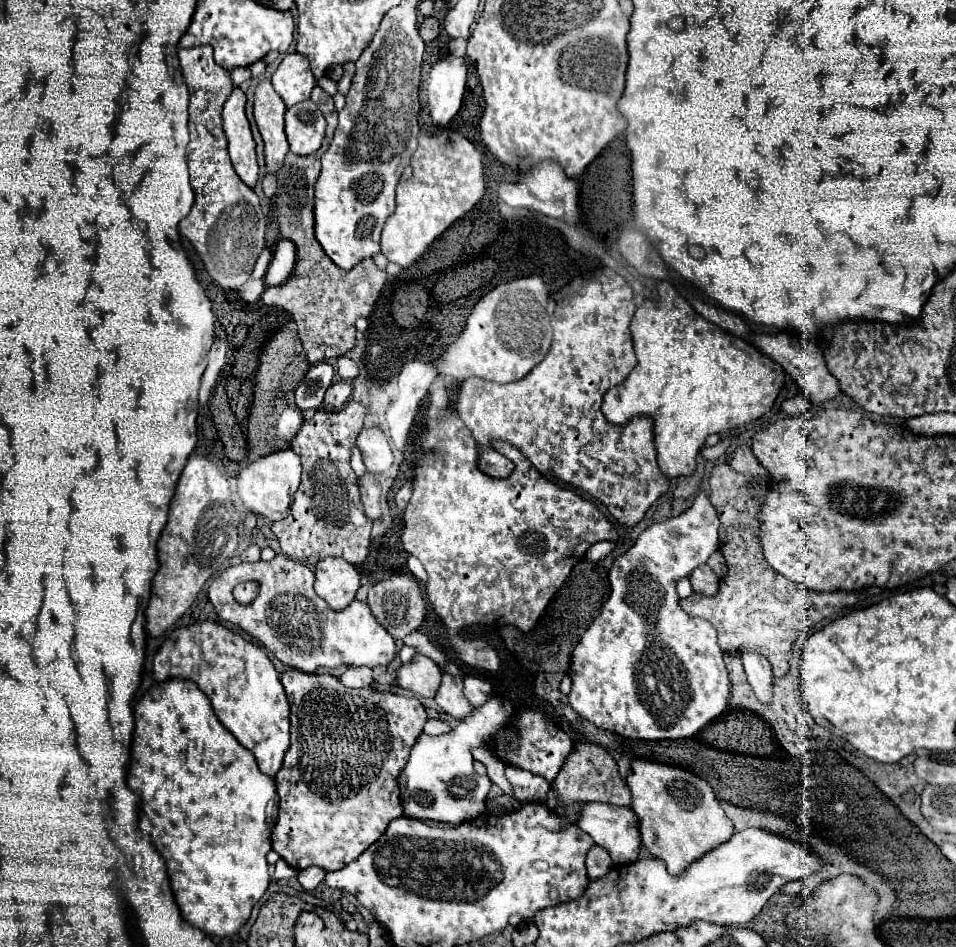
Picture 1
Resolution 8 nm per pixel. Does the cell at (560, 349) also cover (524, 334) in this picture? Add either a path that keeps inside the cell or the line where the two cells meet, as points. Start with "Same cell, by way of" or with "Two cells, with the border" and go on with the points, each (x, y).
Two cells, with the border (546, 355), (549, 353), (553, 339), (553, 329), (550, 327), (550, 317), (548, 317), (548, 311), (546, 311), (548, 303)

